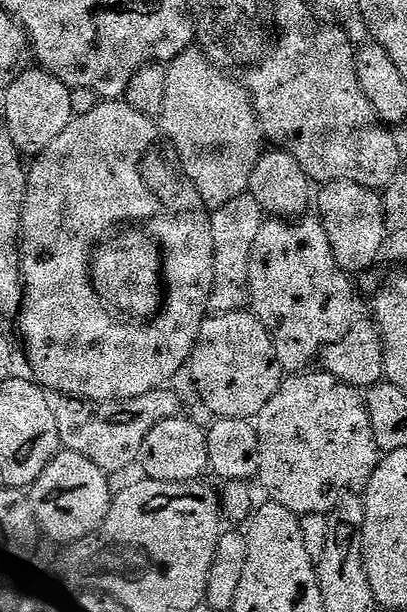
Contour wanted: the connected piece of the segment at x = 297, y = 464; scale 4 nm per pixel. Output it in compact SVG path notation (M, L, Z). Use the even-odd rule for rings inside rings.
M313 370L295 373L285 377L281 381L280 388L275 392L274 398L270 398L270 402L266 402L266 406L260 411L258 417L258 427L260 429L260 441L264 449L262 450L262 466L260 467L260 476L263 484L267 486L271 495L275 497L279 503L288 507L291 512L297 516L309 516L310 514L318 514L319 512L331 514L344 503L349 494L356 494L359 490L367 489L368 480L373 476L374 470L377 468L381 459L381 451L378 447L377 433L374 429L373 415L368 404L365 404L361 389L350 387L348 384L340 382L328 372L323 370Z

